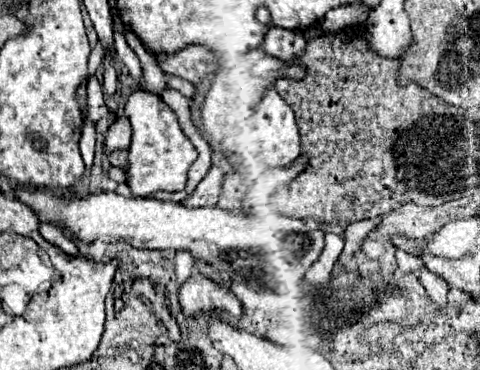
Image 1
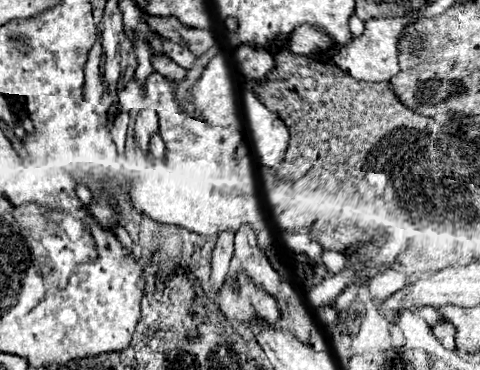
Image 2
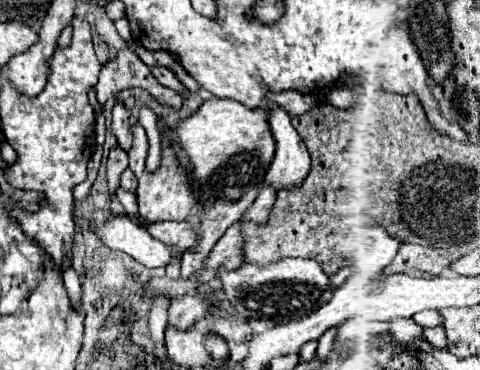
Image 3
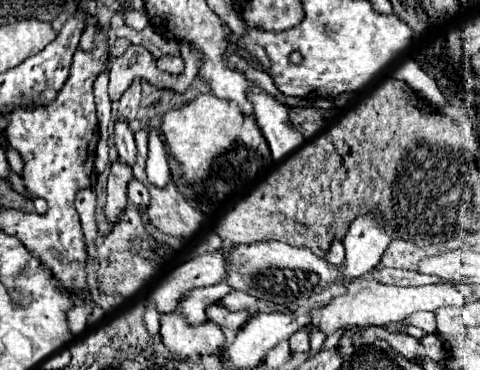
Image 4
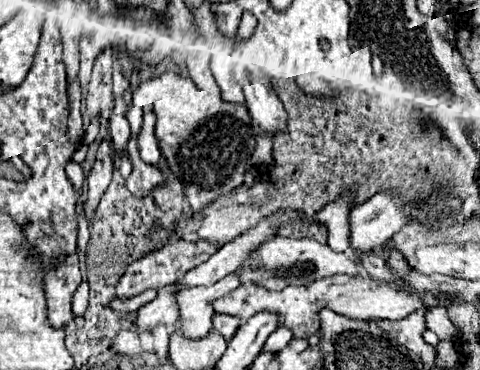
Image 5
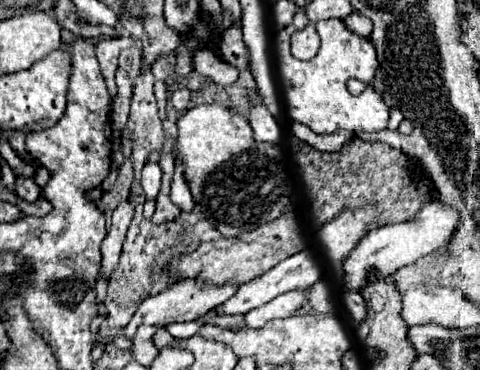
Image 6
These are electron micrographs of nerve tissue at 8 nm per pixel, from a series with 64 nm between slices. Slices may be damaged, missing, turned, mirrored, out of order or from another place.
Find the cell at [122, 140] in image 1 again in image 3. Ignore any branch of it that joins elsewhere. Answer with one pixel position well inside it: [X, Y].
[118, 162]

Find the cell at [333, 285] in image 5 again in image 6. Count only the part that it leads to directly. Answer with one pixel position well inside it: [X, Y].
[311, 343]

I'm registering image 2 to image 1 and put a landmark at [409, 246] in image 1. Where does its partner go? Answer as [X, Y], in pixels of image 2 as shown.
[423, 285]

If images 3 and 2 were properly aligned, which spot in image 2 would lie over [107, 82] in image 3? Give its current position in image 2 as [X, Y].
[101, 45]

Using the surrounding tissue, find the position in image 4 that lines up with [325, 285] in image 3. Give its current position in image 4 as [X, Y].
[316, 272]

